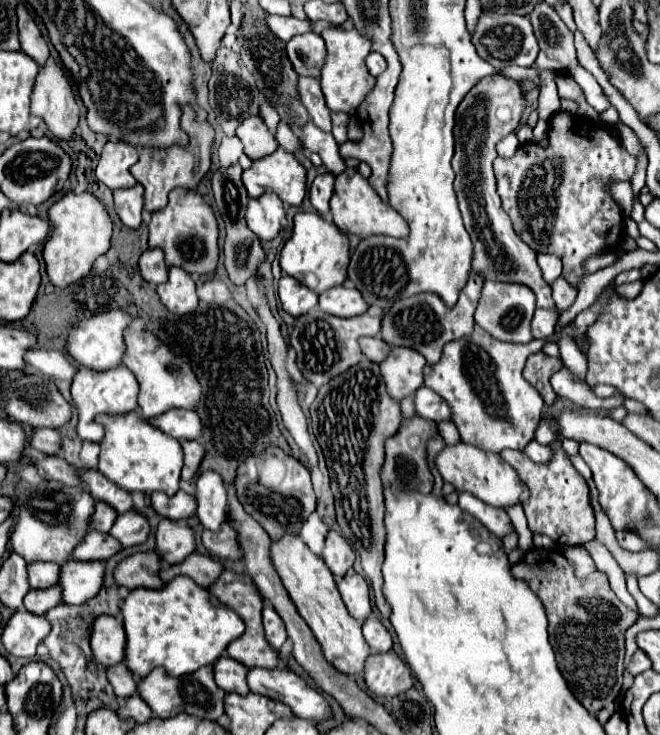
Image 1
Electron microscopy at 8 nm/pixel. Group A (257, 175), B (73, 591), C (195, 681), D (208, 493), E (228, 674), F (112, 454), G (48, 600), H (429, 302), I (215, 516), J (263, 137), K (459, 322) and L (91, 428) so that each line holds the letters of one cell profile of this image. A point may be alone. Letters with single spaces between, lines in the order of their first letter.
A
B
C
D I
E
F
G
H K
J
L

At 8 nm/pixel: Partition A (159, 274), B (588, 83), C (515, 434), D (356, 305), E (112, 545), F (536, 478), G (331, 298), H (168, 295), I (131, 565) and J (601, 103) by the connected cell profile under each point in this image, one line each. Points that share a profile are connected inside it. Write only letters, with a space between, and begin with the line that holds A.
A
B J
C
D G
E
F
H
I

